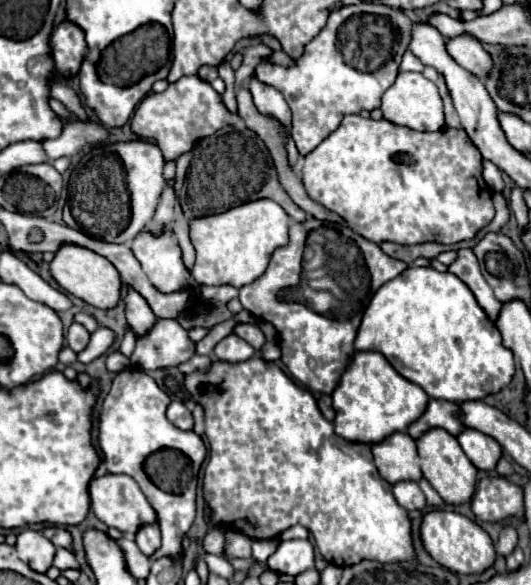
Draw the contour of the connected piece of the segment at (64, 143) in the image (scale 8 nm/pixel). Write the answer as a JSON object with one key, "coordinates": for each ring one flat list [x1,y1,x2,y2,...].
{"coordinates":[[74,122,66,124,58,138,44,140,44,152,48,160,56,160,60,156,74,156,80,152,84,144,96,144,106,140,108,130,102,128,98,122]]}

